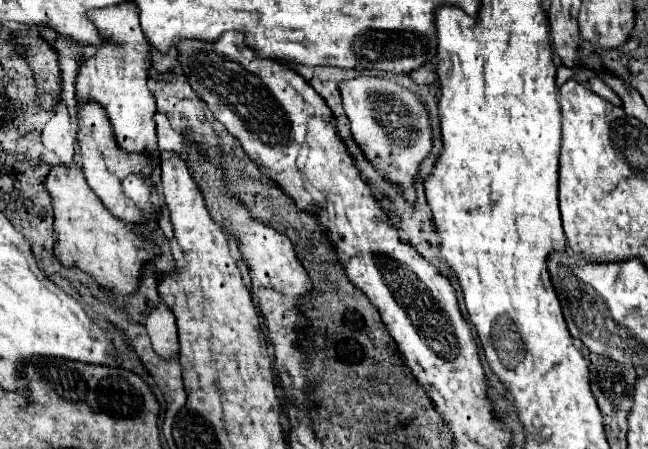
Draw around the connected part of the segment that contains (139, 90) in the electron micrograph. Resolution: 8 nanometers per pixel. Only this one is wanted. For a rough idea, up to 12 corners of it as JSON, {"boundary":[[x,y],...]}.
{"boundary":[[133,2],[89,10],[103,38],[77,98],[125,152],[159,162],[149,42]]}

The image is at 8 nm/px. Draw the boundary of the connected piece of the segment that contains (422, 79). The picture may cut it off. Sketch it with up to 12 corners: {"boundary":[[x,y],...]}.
{"boundary":[[427,62],[411,78],[415,84],[431,84],[437,80],[435,64]]}

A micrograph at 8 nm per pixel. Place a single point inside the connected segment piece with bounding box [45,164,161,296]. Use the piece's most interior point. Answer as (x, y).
(88, 237)

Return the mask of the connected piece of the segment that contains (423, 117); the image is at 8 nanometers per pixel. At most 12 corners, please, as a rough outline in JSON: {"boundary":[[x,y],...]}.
{"boundary":[[389,78],[339,84],[351,134],[415,204],[429,110]]}

